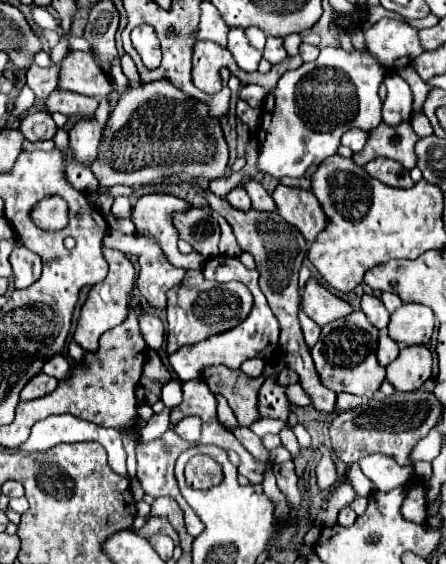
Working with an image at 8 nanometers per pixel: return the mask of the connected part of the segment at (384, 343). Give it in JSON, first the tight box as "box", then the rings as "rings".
{"box":[376,331,398,365],"rings":[[[380,331],[380,337],[378,337],[378,349],[376,349],[376,355],[378,355],[378,361],[380,365],[388,365],[390,361],[394,361],[394,357],[398,357],[398,343],[394,339],[388,337],[386,331]]]}

